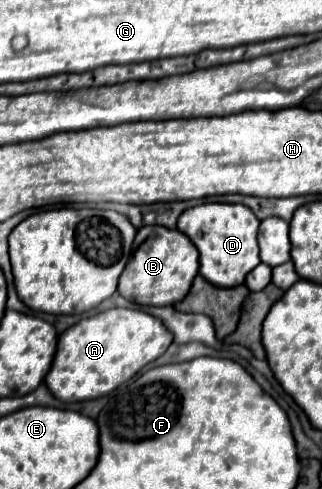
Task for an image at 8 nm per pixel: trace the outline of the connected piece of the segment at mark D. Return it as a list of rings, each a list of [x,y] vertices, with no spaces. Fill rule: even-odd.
[[[202,203],[196,207],[186,209],[180,217],[178,217],[178,231],[182,231],[184,235],[190,237],[190,241],[196,245],[198,253],[200,253],[200,275],[210,281],[212,285],[218,287],[236,287],[242,285],[246,275],[260,265],[260,257],[258,257],[258,217],[246,207],[246,205],[230,205],[230,203]]]

